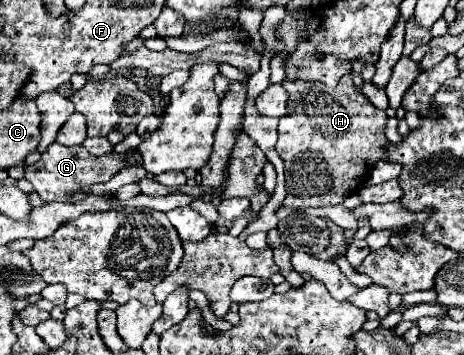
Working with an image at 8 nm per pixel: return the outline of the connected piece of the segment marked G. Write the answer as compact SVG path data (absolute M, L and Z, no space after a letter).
M53 143L45 153L41 153L41 159L29 167L25 167L25 179L33 183L35 191L39 197L49 203L49 201L61 201L67 203L71 201L75 191L85 191L89 193L93 183L105 183L109 181L115 173L119 173L123 167L131 167L127 161L127 153L109 153L109 155L89 155L89 151L83 145L77 147L65 147L59 143Z

